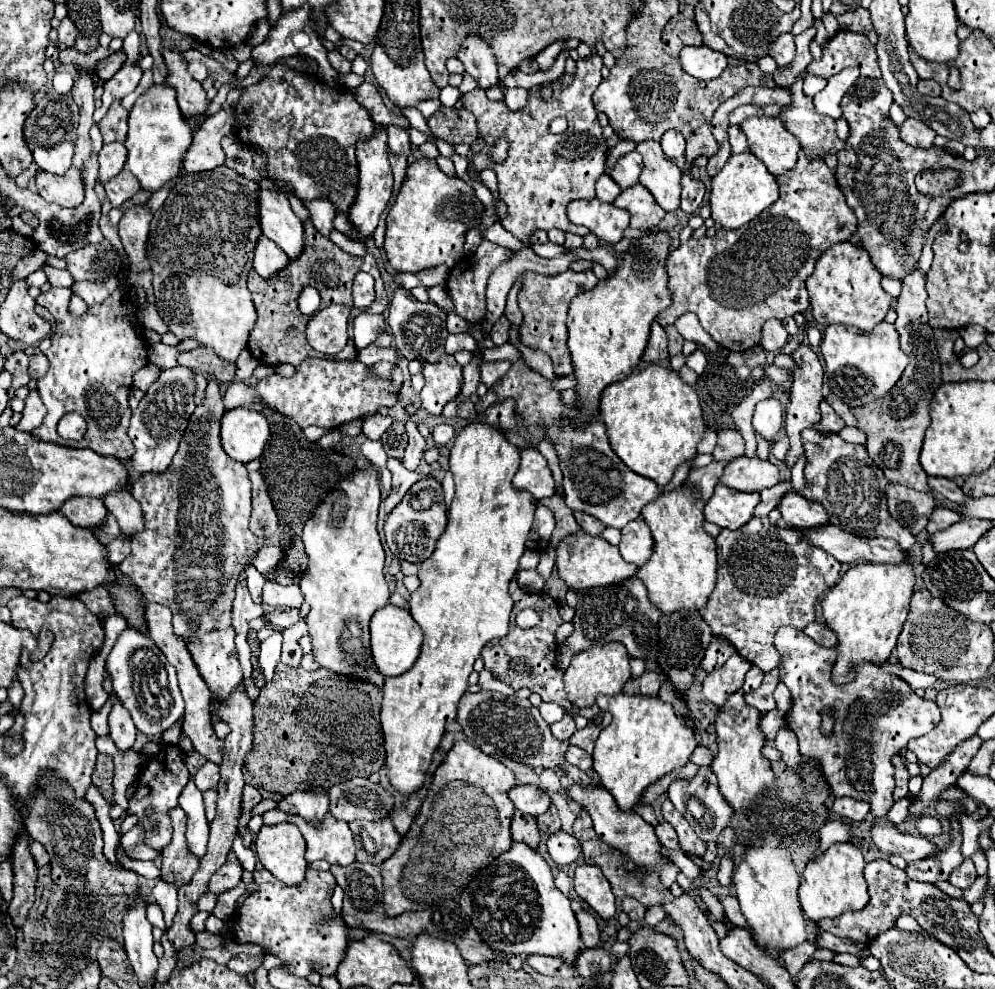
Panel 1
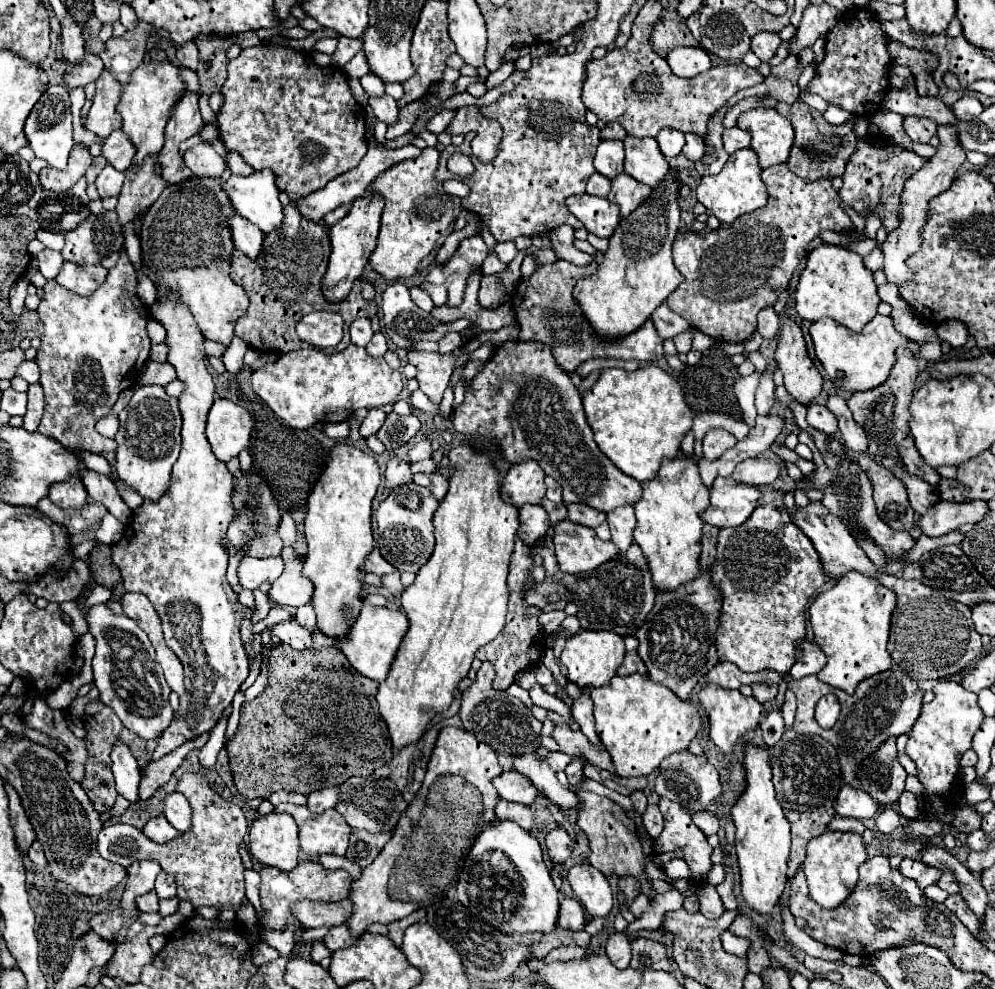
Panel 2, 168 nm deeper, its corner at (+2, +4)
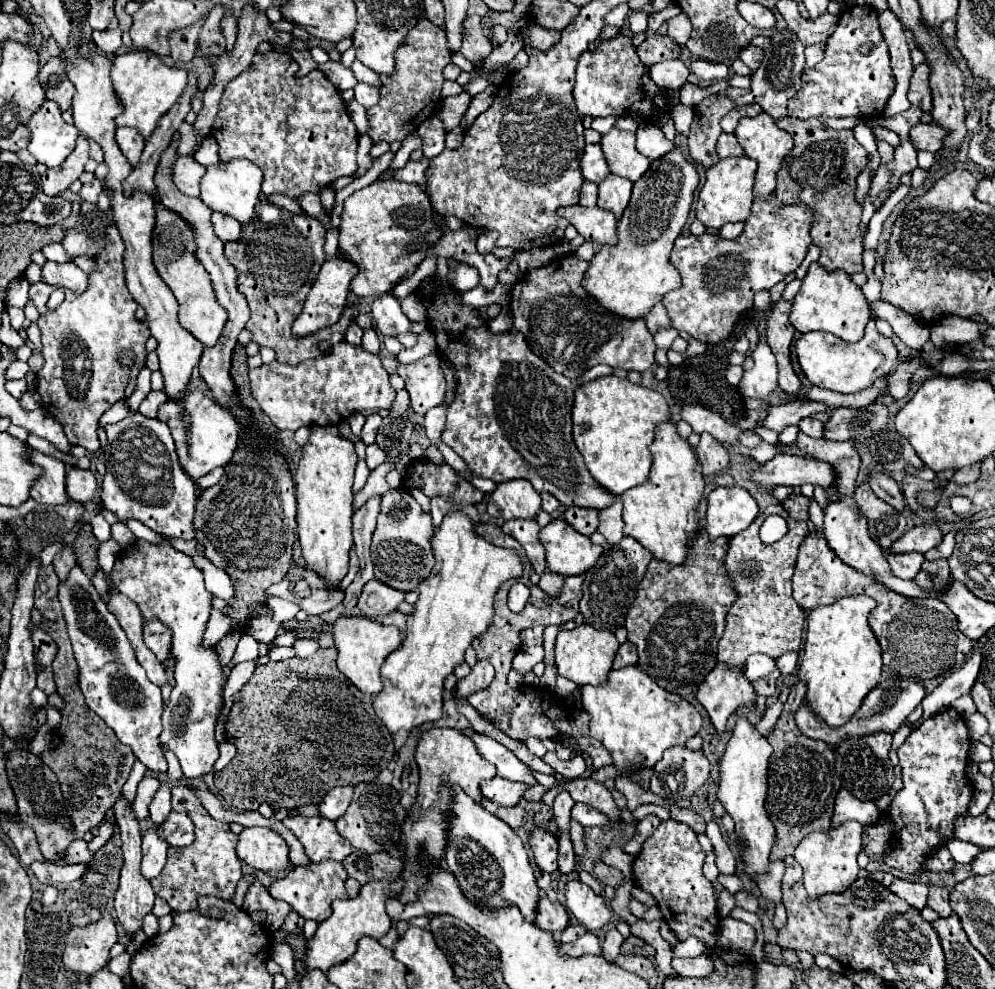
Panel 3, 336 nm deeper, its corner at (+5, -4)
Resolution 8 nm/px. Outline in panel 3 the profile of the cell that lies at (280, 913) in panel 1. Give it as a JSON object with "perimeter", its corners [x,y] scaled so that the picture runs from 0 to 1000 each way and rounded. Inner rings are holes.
{"perimeter":[[[324,870],[324,872],[312,872],[310,876],[295,876],[285,888],[279,888],[271,894],[271,906],[279,910],[287,910],[297,922],[308,930],[316,930],[320,933],[326,931],[334,924],[334,910],[350,908],[346,892],[350,884],[344,872],[338,870]]]}

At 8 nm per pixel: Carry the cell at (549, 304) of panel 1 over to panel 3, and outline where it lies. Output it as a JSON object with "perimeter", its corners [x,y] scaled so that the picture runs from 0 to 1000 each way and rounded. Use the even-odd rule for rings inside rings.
{"perimeter":[[[579,257],[565,259],[551,269],[529,275],[513,295],[517,317],[515,334],[527,338],[533,354],[573,384],[583,382],[599,368],[647,376],[657,368],[659,348],[649,334],[647,322],[625,322],[605,311],[597,299],[585,291],[591,265]]]}

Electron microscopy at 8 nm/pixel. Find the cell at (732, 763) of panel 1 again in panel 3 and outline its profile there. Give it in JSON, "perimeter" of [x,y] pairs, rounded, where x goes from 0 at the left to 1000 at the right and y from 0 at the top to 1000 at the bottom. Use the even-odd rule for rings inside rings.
{"perimeter":[[[722,669],[718,677],[702,694],[699,708],[710,716],[722,742],[728,742],[730,728],[742,718],[742,714],[758,714],[760,702],[746,673],[732,673]]]}

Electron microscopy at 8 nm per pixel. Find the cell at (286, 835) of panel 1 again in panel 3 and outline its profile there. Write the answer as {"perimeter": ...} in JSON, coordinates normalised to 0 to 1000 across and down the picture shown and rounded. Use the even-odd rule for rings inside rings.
{"perimeter":[[[245,837],[237,853],[239,868],[257,882],[287,882],[291,878],[289,855],[269,837]]]}

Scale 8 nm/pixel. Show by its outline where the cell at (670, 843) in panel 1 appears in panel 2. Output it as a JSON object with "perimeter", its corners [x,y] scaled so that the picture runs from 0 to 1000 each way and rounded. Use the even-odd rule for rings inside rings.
{"perimeter":[[[652,815],[652,817],[648,819],[648,823],[646,823],[646,833],[648,833],[650,841],[652,841],[656,847],[660,847],[660,845],[664,843],[664,839],[666,839],[666,825],[664,825],[664,821],[662,821],[662,815]]]}

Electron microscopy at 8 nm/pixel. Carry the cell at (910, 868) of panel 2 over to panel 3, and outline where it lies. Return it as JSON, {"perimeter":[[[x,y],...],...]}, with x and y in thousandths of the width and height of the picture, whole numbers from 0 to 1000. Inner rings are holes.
{"perimeter":[[[898,888],[898,892],[894,894],[894,902],[898,902],[903,908],[911,910],[915,916],[919,916],[921,920],[927,920],[931,916],[931,904],[933,904],[933,894],[927,892],[913,892],[913,890],[905,890]]]}

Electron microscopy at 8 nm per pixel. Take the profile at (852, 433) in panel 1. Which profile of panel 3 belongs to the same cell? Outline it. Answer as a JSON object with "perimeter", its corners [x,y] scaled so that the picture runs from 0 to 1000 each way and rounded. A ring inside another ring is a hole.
{"perimeter":[[[868,487],[860,493],[858,508],[860,508],[864,520],[872,526],[874,542],[886,556],[892,556],[892,552],[909,540],[909,536],[911,536],[909,522],[905,518],[901,518],[896,512],[890,512],[890,508],[886,508],[884,504],[880,504],[878,497],[874,495],[872,487]]]}

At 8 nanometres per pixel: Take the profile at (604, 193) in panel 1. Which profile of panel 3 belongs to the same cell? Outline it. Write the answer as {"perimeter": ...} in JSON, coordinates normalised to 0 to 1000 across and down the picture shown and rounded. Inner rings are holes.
{"perimeter":[[[587,184],[583,192],[583,206],[585,208],[599,208],[601,200],[601,188],[597,184]]]}

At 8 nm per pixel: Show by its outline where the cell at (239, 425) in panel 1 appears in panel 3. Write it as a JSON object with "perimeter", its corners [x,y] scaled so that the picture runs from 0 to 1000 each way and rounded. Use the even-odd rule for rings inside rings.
{"perimeter":[[[187,394],[181,404],[167,404],[159,413],[161,427],[167,427],[171,431],[171,437],[175,441],[179,467],[185,475],[185,479],[193,485],[209,479],[211,475],[225,471],[225,467],[231,467],[231,459],[237,455],[239,447],[239,427],[235,421],[227,415],[223,415],[213,402],[203,398],[201,394]]]}

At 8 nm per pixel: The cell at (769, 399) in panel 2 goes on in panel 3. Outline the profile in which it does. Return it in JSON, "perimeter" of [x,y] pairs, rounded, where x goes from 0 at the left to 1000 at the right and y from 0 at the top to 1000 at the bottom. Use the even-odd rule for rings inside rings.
{"perimeter":[[[764,340],[762,350],[756,356],[756,364],[758,364],[758,370],[748,374],[742,394],[754,402],[770,402],[782,392],[782,386],[780,386],[782,372],[780,372],[780,362],[774,350],[770,348],[768,340]]]}

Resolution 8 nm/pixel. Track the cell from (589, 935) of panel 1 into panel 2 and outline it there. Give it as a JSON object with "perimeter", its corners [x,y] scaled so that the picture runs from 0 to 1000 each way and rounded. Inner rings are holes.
{"perimeter":[[[564,908],[562,936],[568,940],[586,940],[588,938],[588,920],[576,908]]]}

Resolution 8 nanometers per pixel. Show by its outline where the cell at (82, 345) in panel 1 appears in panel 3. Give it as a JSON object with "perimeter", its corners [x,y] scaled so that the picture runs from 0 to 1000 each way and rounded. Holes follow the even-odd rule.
{"perimeter":[[[109,229],[107,231],[107,249],[101,257],[96,257],[96,261],[94,261],[96,271],[88,277],[88,291],[80,297],[66,293],[66,303],[56,313],[50,313],[46,309],[48,299],[52,295],[52,289],[42,287],[42,285],[36,285],[30,289],[30,303],[40,315],[36,328],[40,332],[40,340],[42,340],[42,348],[44,348],[42,360],[46,364],[44,372],[36,380],[42,413],[62,429],[64,439],[66,439],[70,449],[82,451],[88,457],[101,455],[101,447],[98,447],[98,439],[96,439],[101,421],[113,408],[117,408],[121,404],[129,404],[133,400],[133,396],[137,394],[139,376],[145,372],[145,366],[147,366],[147,350],[145,348],[151,341],[151,334],[145,326],[135,324],[135,315],[137,315],[139,307],[135,305],[135,301],[131,299],[131,295],[127,293],[127,287],[123,283],[126,280],[126,272],[123,269],[123,253],[125,253],[125,249],[123,249],[123,241],[119,237],[119,231]],[[125,352],[133,352],[135,358],[139,358],[139,366],[135,368],[135,374],[119,374],[119,366],[115,366],[115,362],[119,362],[119,354],[125,354]]]}

